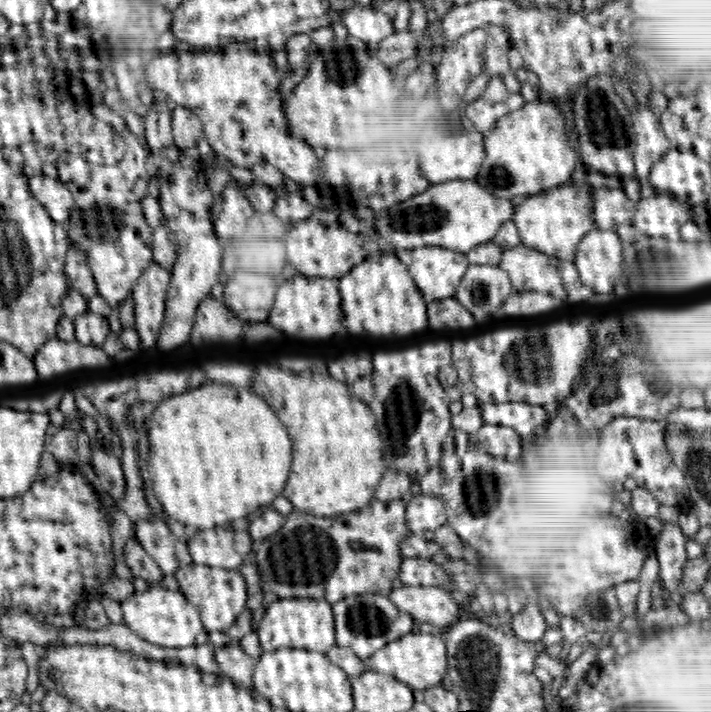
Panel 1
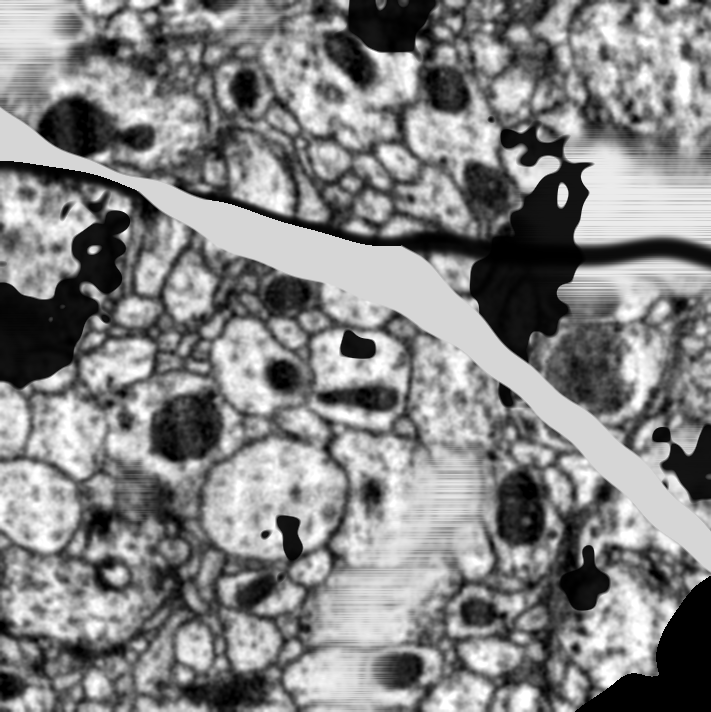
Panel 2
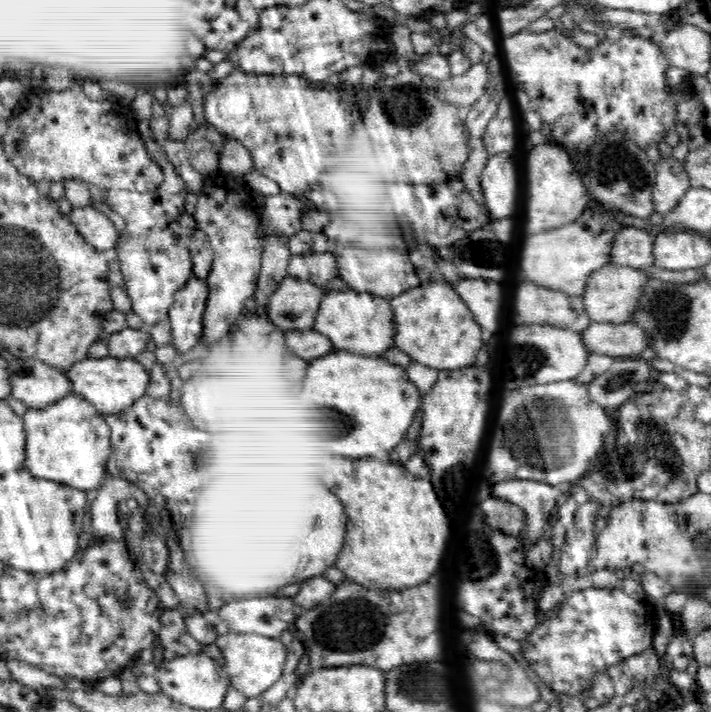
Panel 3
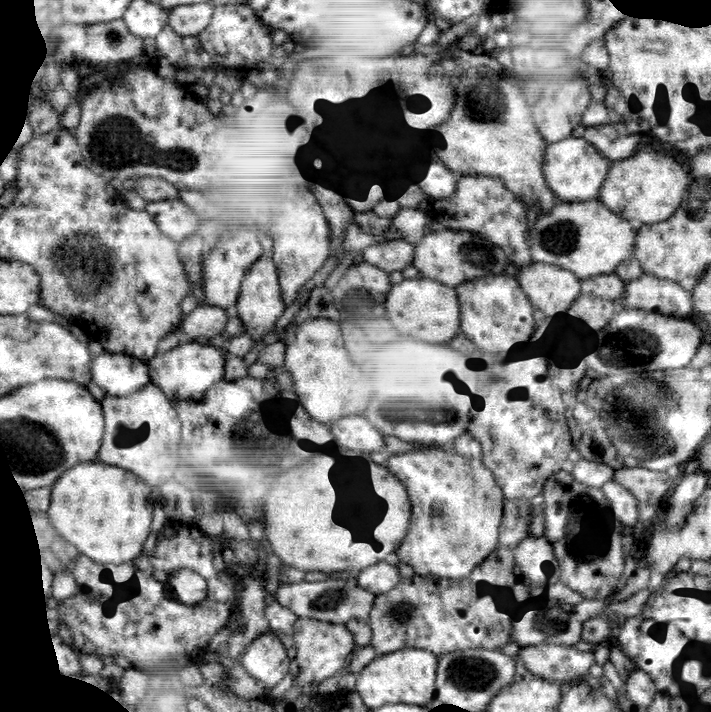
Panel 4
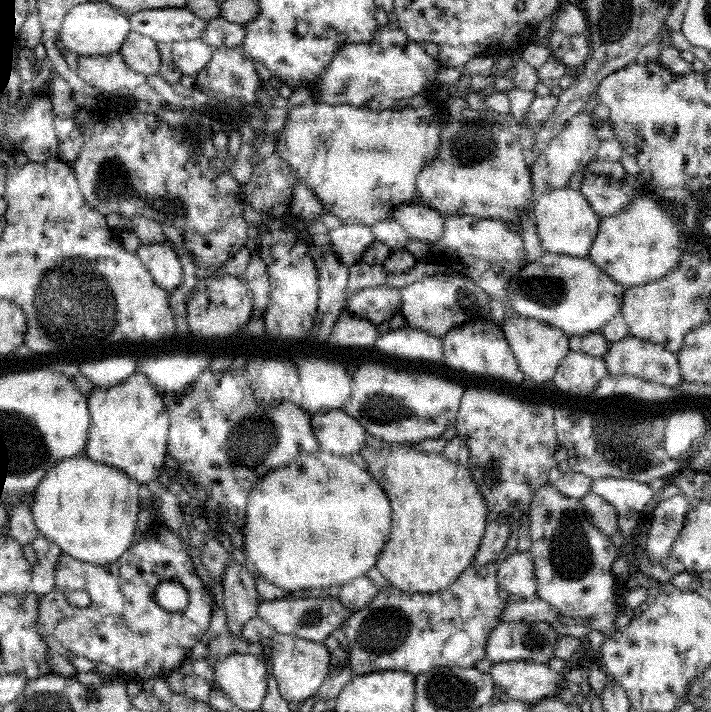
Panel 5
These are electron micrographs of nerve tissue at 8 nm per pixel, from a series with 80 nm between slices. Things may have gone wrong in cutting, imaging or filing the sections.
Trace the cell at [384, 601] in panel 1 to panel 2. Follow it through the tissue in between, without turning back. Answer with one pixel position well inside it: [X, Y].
[393, 676]

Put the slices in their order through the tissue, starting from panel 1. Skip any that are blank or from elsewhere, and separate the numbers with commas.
1, 3, 5, 4, 2

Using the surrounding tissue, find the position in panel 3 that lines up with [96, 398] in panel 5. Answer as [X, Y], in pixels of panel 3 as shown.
[37, 420]

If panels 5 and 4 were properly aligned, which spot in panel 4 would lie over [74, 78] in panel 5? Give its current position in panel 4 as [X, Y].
[72, 46]

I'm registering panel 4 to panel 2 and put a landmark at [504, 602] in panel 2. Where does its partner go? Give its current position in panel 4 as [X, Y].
[576, 613]

